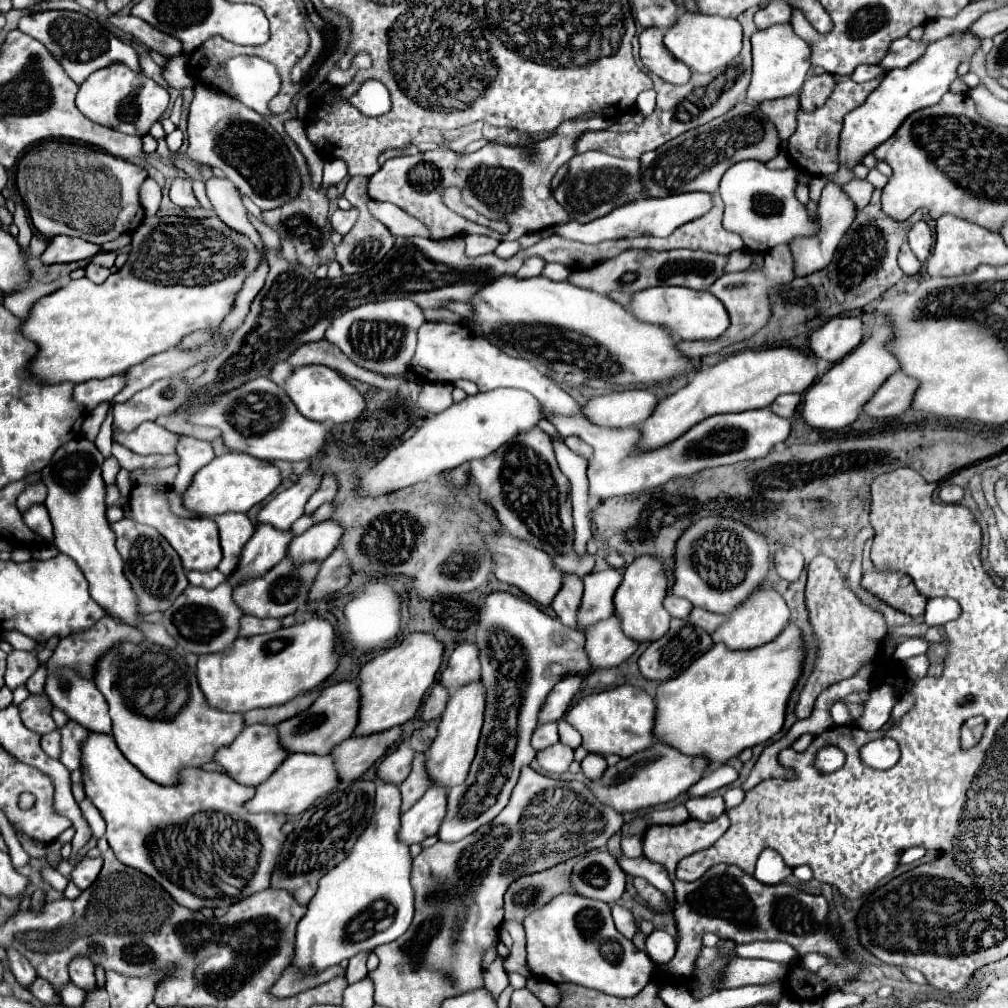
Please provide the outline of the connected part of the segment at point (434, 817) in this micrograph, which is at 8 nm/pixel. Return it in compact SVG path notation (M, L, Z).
M430 787L424 797L402 815L400 841L414 845L422 843L426 837L436 835L444 815L446 815L446 793L444 787Z

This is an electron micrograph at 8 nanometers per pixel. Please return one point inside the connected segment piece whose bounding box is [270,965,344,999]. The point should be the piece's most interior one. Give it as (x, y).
(289, 983)

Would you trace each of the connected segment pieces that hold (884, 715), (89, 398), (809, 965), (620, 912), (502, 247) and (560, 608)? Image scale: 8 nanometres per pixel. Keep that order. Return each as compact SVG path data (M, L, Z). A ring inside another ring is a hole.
M882 685L870 693L870 697L862 705L862 715L854 719L854 725L864 731L876 731L880 729L888 719L892 705L896 703L894 691L888 685Z
M108 377L108 379L92 379L86 383L78 383L74 387L74 401L80 403L84 409L92 411L96 405L104 401L112 401L114 395L124 387L124 377Z
M808 953L808 955L802 957L802 965L804 965L808 971L816 973L816 971L824 965L824 957L818 955L818 953Z
M616 903L610 905L610 909L612 909L612 917L614 917L614 923L616 923L616 929L618 929L624 937L632 939L634 933L636 933L636 923L634 923L632 913L630 913L626 907L616 905Z
M502 241L502 243L496 247L494 253L496 253L498 257L502 257L502 259L512 257L512 255L518 253L518 243L516 243L516 241Z
M564 573L564 581L552 601L552 609L556 611L558 619L572 629L578 629L576 611L580 607L580 599L582 599L582 579L574 573Z

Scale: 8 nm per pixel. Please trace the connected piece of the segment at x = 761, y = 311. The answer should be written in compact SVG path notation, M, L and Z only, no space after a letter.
M780 245L780 247L774 247L772 251L768 251L766 261L760 269L746 269L740 273L724 273L710 287L710 293L716 295L724 303L724 307L730 315L730 327L724 331L724 335L720 335L714 341L680 341L680 351L688 357L702 357L702 355L718 353L732 343L738 343L738 341L752 337L756 331L760 331L764 327L764 323L768 323L768 317L772 313L772 303L768 299L770 289L784 285L784 283L790 283L792 279L794 279L792 255L790 255L788 245Z

